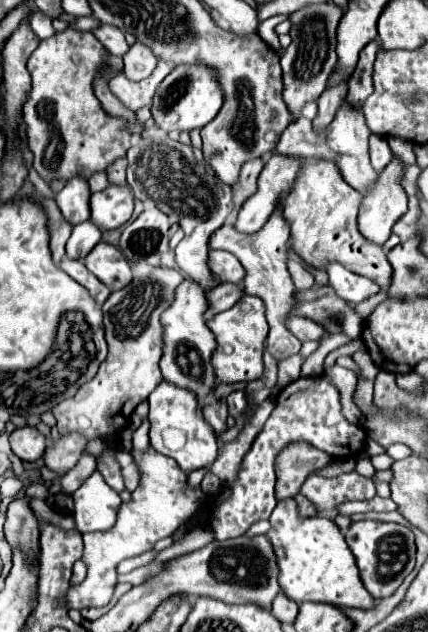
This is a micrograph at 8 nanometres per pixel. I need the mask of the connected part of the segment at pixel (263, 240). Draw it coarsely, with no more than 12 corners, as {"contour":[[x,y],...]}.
{"contour":[[281,209],[253,235],[223,225],[211,249],[243,263],[245,293],[267,305],[267,351],[299,353],[287,331],[295,287]]}

